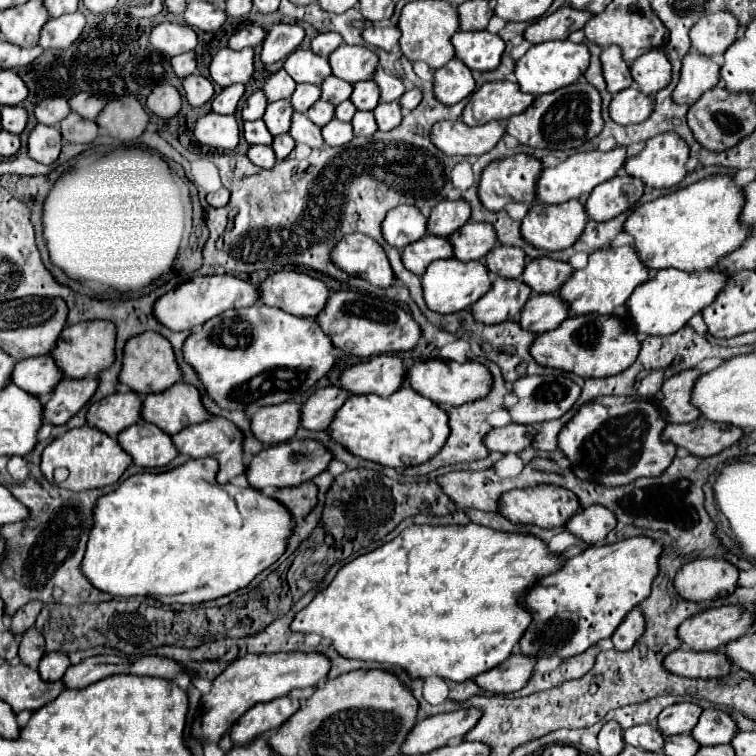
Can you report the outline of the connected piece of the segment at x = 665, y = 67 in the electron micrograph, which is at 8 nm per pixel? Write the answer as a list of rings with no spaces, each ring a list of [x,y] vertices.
[[[656,48],[656,50],[648,50],[648,54],[642,54],[640,58],[636,58],[636,62],[632,62],[630,70],[632,70],[634,82],[640,86],[642,92],[656,94],[658,90],[668,86],[672,64],[668,62],[666,54],[660,48]]]

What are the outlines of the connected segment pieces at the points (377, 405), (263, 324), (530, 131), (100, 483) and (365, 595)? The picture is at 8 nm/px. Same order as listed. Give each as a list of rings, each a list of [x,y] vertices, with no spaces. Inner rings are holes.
[[[402,386],[392,396],[376,396],[362,394],[352,396],[346,404],[336,412],[336,420],[330,424],[328,432],[334,440],[344,442],[348,450],[360,458],[378,462],[382,466],[406,468],[426,462],[440,446],[448,440],[448,416],[446,412],[432,400],[424,398],[410,386]]]
[[[250,306],[238,310],[226,310],[204,326],[194,328],[184,342],[184,358],[192,364],[206,386],[208,394],[226,410],[248,410],[254,414],[262,406],[280,404],[286,400],[304,402],[310,396],[310,388],[328,374],[334,366],[334,346],[330,338],[316,326],[316,318],[296,318],[280,308],[272,306]],[[220,340],[238,340],[236,346],[226,346]]]
[[[580,80],[564,90],[556,90],[556,94],[536,96],[534,104],[526,112],[512,116],[506,122],[506,134],[514,136],[520,144],[550,150],[580,148],[592,138],[596,138],[602,128],[602,98],[600,92],[586,80]]]
[[[82,426],[82,428],[72,428],[64,436],[52,440],[44,452],[42,452],[42,474],[48,478],[48,482],[58,484],[66,490],[82,492],[90,488],[104,488],[108,484],[114,484],[124,470],[132,464],[132,458],[120,450],[120,442],[116,442],[114,436],[104,434],[102,430],[94,430],[94,426]],[[56,468],[68,468],[68,478],[64,482],[54,480],[54,470]]]
[[[470,522],[466,526],[458,526],[458,524],[410,526],[392,542],[386,542],[384,546],[376,548],[374,552],[368,552],[368,554],[358,556],[356,560],[344,564],[338,570],[336,578],[330,582],[330,586],[326,590],[322,590],[302,612],[296,614],[290,628],[296,630],[296,632],[316,632],[320,636],[332,638],[332,646],[346,658],[372,660],[372,662],[380,662],[380,664],[400,666],[400,668],[408,670],[410,676],[422,676],[422,678],[438,676],[438,678],[448,678],[448,680],[454,680],[454,682],[464,682],[464,680],[476,678],[478,674],[492,670],[494,666],[500,666],[502,662],[506,662],[512,656],[516,642],[520,642],[520,634],[524,634],[524,630],[528,630],[528,626],[532,624],[532,614],[528,614],[528,610],[524,610],[524,606],[520,606],[518,598],[530,586],[534,586],[540,578],[554,574],[554,570],[560,570],[564,566],[564,562],[566,562],[566,558],[562,554],[550,552],[548,544],[534,534],[502,532],[502,530],[494,530],[494,528],[488,528],[488,526],[482,526],[482,524],[474,524],[474,522]]]

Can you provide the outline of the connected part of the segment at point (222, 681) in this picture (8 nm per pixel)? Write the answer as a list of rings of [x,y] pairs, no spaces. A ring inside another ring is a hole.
[[[292,652],[292,654],[248,654],[244,658],[238,658],[236,662],[232,662],[214,682],[212,682],[212,690],[202,696],[202,706],[204,706],[204,714],[200,720],[194,722],[192,726],[192,734],[204,742],[218,742],[222,738],[222,734],[226,734],[230,730],[230,726],[246,712],[250,710],[256,702],[270,702],[272,698],[280,698],[290,694],[296,688],[308,688],[308,686],[318,686],[320,682],[324,682],[328,678],[330,672],[330,660],[326,654],[322,652]]]

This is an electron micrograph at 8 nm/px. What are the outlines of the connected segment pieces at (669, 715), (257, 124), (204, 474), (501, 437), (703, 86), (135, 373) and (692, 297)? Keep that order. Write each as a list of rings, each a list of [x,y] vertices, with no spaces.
[[[692,702],[672,704],[660,712],[658,728],[664,736],[688,734],[692,726],[696,726],[700,714],[702,714],[702,708],[698,704],[692,704]]]
[[[262,120],[244,122],[244,138],[248,144],[272,144],[272,134]]]
[[[198,458],[198,460],[188,460],[186,464],[166,470],[166,472],[142,472],[142,474],[134,474],[130,478],[126,478],[114,492],[100,496],[100,500],[94,506],[94,528],[90,532],[90,540],[88,540],[88,548],[86,548],[86,556],[82,562],[82,572],[88,576],[88,580],[110,594],[116,596],[154,596],[158,600],[162,600],[164,604],[196,604],[196,602],[206,602],[206,600],[214,600],[220,596],[226,596],[234,590],[246,588],[262,570],[266,570],[268,566],[272,566],[288,548],[288,540],[294,534],[294,518],[290,516],[290,510],[270,498],[264,496],[260,490],[256,488],[238,488],[234,484],[224,484],[220,486],[216,482],[216,460],[214,458]]]
[[[506,424],[502,428],[494,428],[484,438],[486,446],[496,452],[520,452],[532,444],[536,438],[536,426],[520,426],[520,424]]]
[[[688,52],[682,60],[680,82],[674,90],[674,100],[678,104],[696,102],[706,90],[714,88],[720,78],[720,66],[712,58],[704,58],[704,54]]]
[[[142,332],[134,338],[130,338],[124,346],[124,366],[120,372],[120,382],[130,386],[134,392],[140,394],[152,394],[166,390],[174,382],[182,380],[182,368],[176,360],[172,344],[158,332]]]
[[[708,268],[708,270],[694,270],[692,274],[688,272],[680,272],[680,270],[658,270],[656,274],[652,274],[652,278],[644,284],[640,284],[634,294],[628,298],[626,306],[628,306],[628,314],[632,318],[632,324],[634,324],[634,330],[640,332],[640,334],[672,334],[676,330],[680,330],[694,314],[702,312],[710,302],[716,300],[716,294],[720,294],[720,290],[726,286],[726,280],[724,274],[716,274],[716,270]]]

